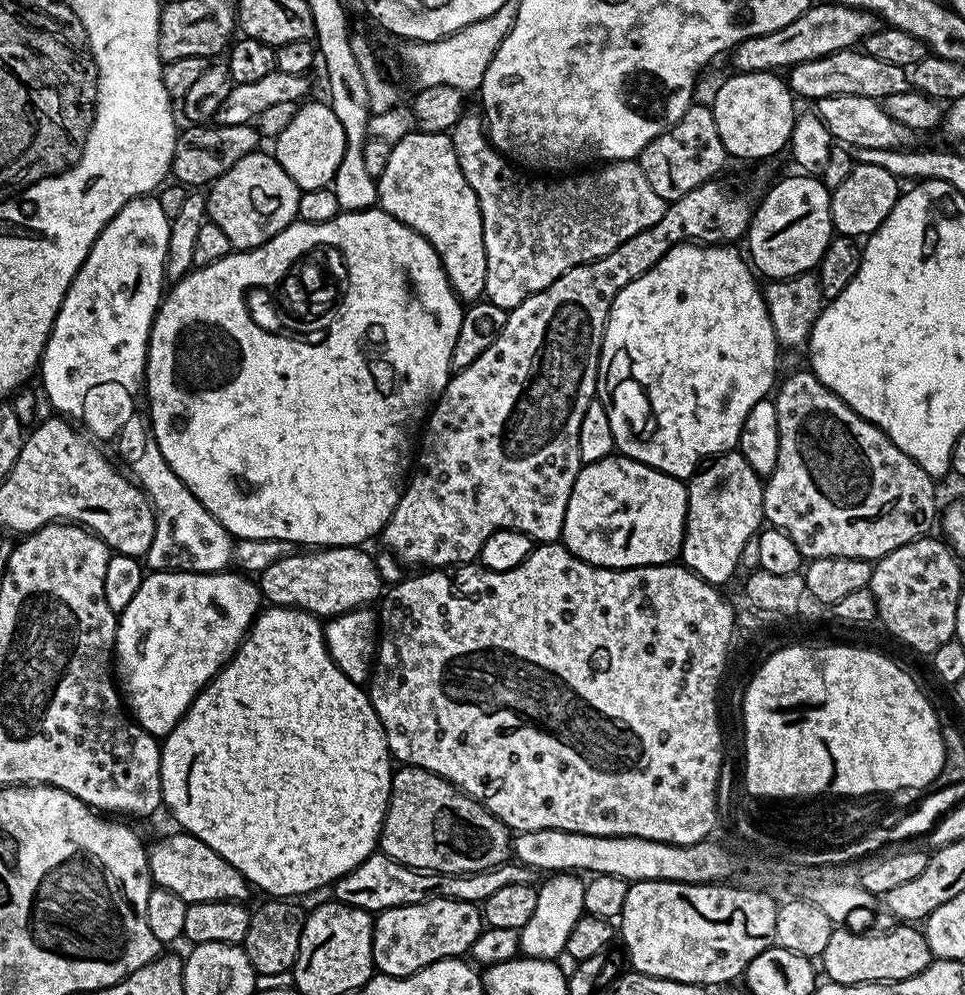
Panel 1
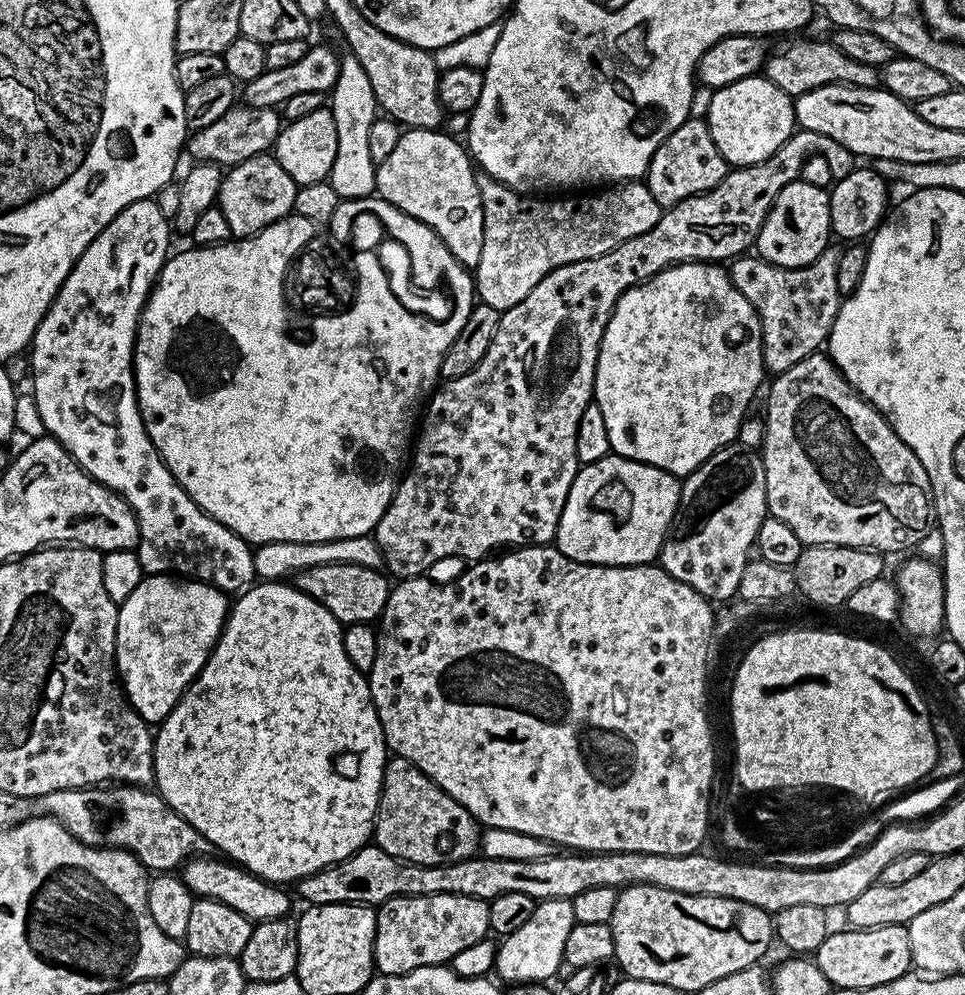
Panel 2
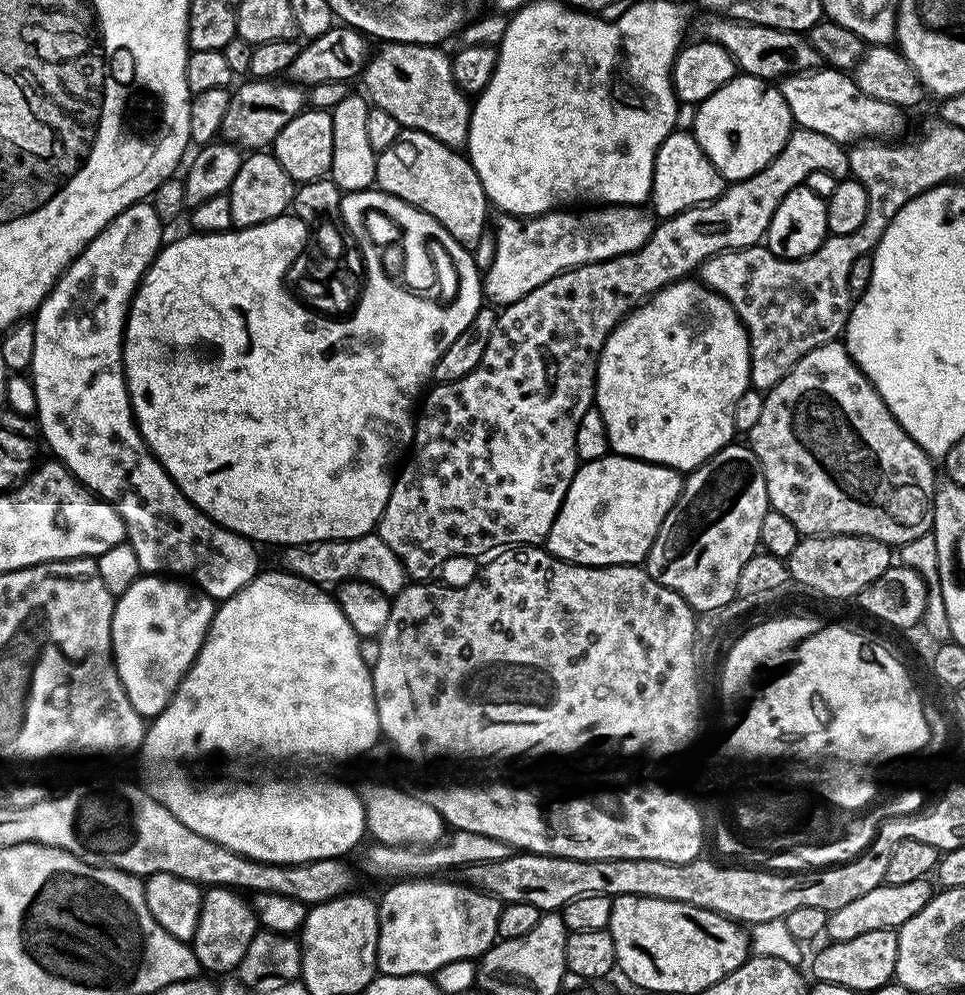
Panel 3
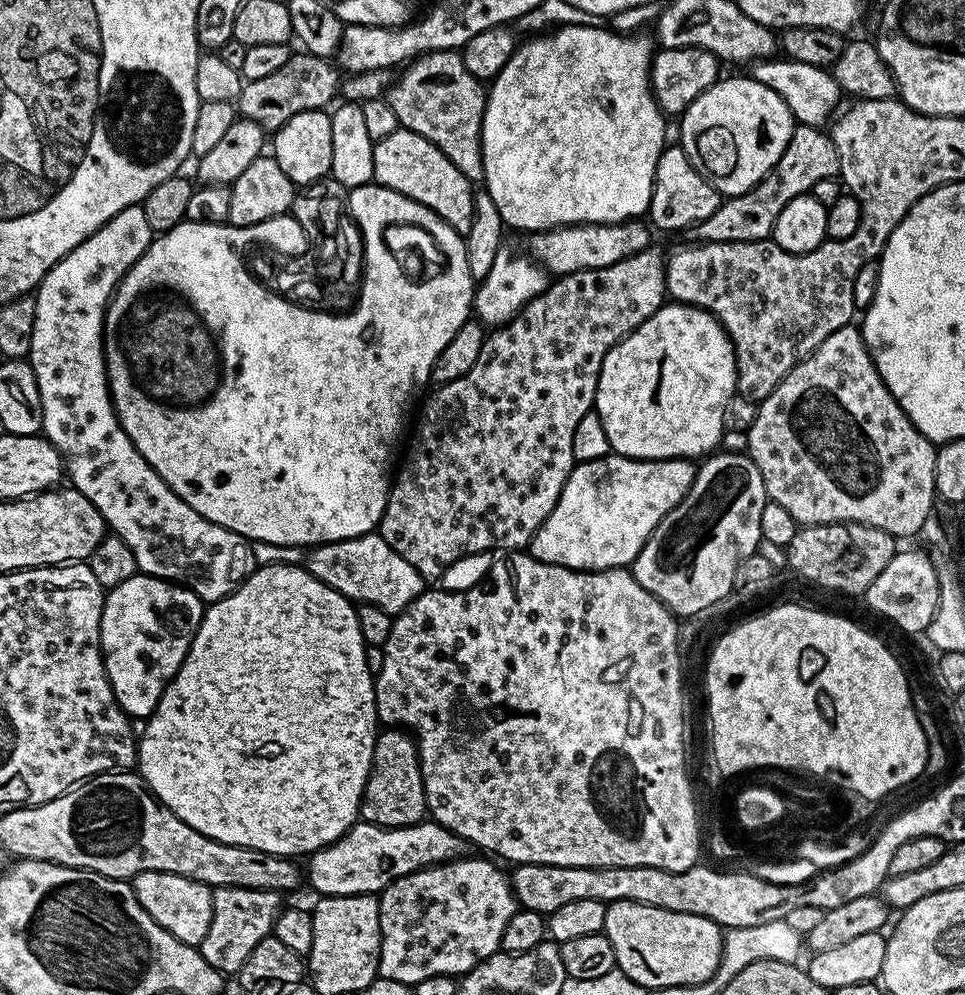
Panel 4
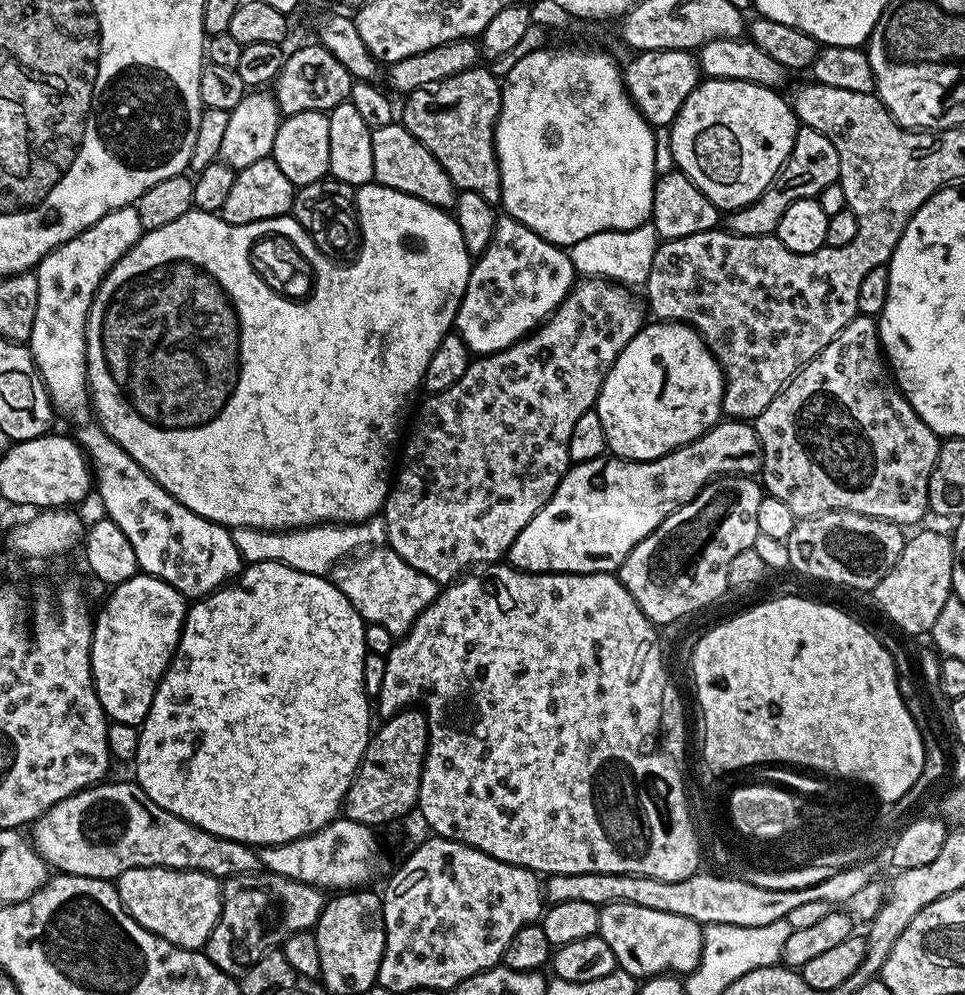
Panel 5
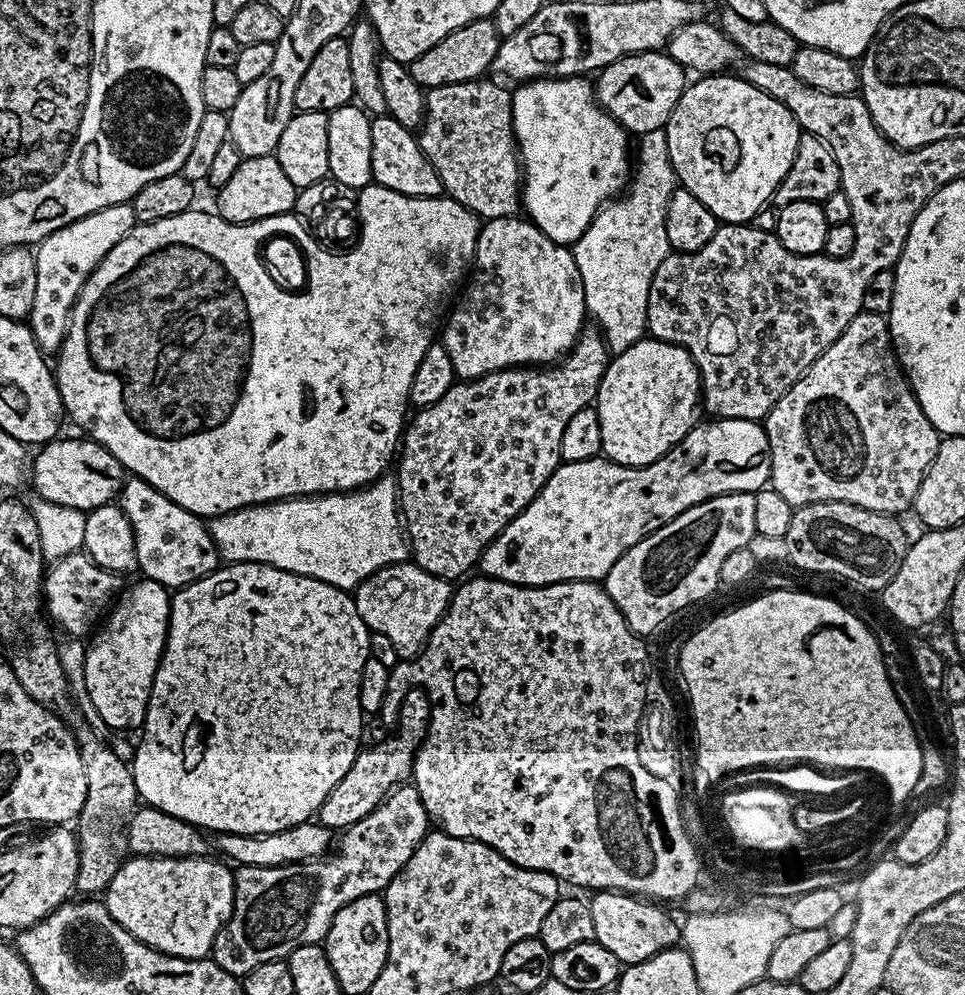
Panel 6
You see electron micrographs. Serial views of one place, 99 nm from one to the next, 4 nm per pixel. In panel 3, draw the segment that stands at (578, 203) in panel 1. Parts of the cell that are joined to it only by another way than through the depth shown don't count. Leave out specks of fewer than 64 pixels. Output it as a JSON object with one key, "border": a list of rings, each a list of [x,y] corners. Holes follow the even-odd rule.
{"border":[[[610,204],[585,208],[588,208],[585,212],[553,210],[527,218],[497,215],[497,220],[496,217],[494,220],[496,245],[492,248],[488,272],[486,268],[482,276],[485,297],[496,306],[513,304],[567,268],[630,254],[650,238],[654,216],[647,207],[639,204]]]}

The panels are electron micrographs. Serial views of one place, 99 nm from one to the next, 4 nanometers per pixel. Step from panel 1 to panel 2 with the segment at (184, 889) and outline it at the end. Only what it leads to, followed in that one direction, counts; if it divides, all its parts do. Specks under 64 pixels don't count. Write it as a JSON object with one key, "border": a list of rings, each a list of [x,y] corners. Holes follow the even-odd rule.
{"border":[[[197,854],[182,865],[182,879],[184,885],[191,890],[193,897],[205,896],[211,900],[226,902],[226,906],[234,906],[247,920],[261,924],[267,920],[277,920],[291,913],[293,897],[287,896],[285,889],[278,884],[271,884],[261,876],[248,872],[235,862],[224,858],[211,860],[211,855]]]}

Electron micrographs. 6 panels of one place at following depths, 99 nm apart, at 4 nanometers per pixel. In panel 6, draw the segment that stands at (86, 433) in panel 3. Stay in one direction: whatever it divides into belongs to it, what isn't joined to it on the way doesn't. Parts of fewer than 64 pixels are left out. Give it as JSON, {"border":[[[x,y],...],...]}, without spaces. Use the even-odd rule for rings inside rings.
{"border":[[[131,203],[115,204],[106,206],[94,214],[86,214],[86,218],[78,218],[78,222],[70,222],[70,226],[62,226],[62,230],[54,230],[54,234],[50,234],[45,240],[40,241],[35,249],[38,283],[34,293],[30,327],[41,352],[59,353],[60,345],[64,343],[64,336],[68,332],[68,320],[72,316],[72,307],[76,305],[76,299],[82,286],[88,281],[93,270],[102,262],[102,258],[106,258],[106,254],[110,254],[110,250],[114,250],[114,246],[118,246],[118,242],[122,242],[122,238],[126,238],[136,225]],[[139,478],[125,479],[118,497],[120,509],[130,518],[138,550],[139,571],[169,590],[185,588],[190,582],[208,576],[218,567],[216,544],[209,525],[190,510],[163,496],[157,488]]]}

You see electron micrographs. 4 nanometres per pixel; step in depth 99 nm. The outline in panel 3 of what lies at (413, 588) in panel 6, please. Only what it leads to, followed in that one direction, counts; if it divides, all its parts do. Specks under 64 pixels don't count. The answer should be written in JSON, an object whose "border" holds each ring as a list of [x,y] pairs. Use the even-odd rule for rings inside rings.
{"border":[[[378,534],[359,536],[349,540],[319,540],[317,544],[293,544],[285,547],[283,552],[283,571],[294,574],[303,580],[309,580],[311,584],[339,586],[346,580],[361,580],[370,582],[370,586],[378,586],[378,590],[382,590],[389,598],[398,595],[406,587],[406,573],[398,554],[394,554],[394,550],[390,550],[390,546],[386,546],[386,542],[382,542],[382,538]]]}

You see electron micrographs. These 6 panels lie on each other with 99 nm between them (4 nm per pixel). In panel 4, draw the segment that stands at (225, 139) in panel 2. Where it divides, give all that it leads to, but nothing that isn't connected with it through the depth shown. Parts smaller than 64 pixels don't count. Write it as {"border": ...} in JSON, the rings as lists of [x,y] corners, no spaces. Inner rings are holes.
{"border":[[[293,54],[282,66],[282,70],[270,74],[266,78],[247,81],[241,87],[238,101],[238,112],[243,119],[252,120],[264,128],[265,133],[274,134],[294,114],[303,112],[318,112],[327,109],[328,103],[338,96],[342,79],[341,73],[335,67],[331,68],[329,61],[322,56]]]}

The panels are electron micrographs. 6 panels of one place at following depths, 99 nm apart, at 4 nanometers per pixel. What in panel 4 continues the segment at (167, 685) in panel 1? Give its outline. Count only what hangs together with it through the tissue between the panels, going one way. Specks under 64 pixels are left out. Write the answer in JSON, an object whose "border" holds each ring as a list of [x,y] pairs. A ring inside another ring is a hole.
{"border":[[[137,574],[107,589],[100,623],[100,650],[114,698],[129,717],[147,718],[158,706],[166,686],[171,684],[190,650],[190,642],[202,622],[205,607],[205,601],[198,599],[191,588],[171,580],[160,580],[157,576]]]}

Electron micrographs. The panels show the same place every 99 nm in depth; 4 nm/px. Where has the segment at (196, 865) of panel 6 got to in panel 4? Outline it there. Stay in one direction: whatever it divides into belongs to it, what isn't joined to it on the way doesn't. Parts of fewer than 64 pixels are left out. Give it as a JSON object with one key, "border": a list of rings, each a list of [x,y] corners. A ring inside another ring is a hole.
{"border":[[[143,872],[132,877],[130,883],[138,902],[142,902],[142,910],[146,910],[162,930],[193,946],[199,946],[202,938],[206,938],[212,917],[213,889],[209,885],[169,872]]]}

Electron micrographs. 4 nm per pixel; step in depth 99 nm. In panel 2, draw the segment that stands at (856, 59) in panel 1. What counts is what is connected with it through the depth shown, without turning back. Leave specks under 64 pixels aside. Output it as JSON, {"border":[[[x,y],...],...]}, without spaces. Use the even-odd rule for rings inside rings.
{"border":[[[792,38],[789,44],[784,44],[780,49],[773,51],[768,59],[764,61],[762,75],[770,82],[774,82],[774,86],[778,86],[778,90],[785,92],[787,96],[798,97],[806,94],[810,90],[818,90],[818,86],[830,86],[831,84],[849,84],[855,88],[874,88],[878,84],[877,69],[854,62],[854,58],[850,58],[847,54],[842,54],[842,50],[838,50],[838,46],[834,46],[831,39],[824,40],[796,40],[800,38]]]}

